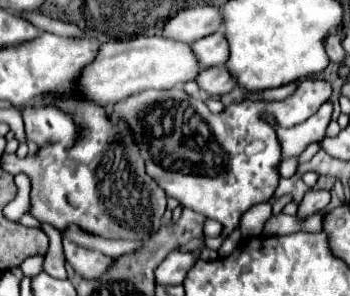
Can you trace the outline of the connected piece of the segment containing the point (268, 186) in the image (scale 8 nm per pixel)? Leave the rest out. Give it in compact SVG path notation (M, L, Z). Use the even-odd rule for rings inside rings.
M303 79L297 89L283 101L239 101L225 107L221 113L211 113L207 105L199 99L189 97L183 89L169 89L169 91L143 91L133 95L121 103L117 103L111 111L113 121L123 121L133 131L133 137L141 149L141 157L145 159L147 173L165 189L167 195L175 197L183 207L189 207L197 213L203 213L209 219L217 219L223 225L223 233L216 238L206 238L205 245L213 251L221 247L227 235L239 229L239 221L247 209L257 203L267 203L277 185L279 185L279 161L281 161L281 145L277 133L271 125L261 119L263 111L275 115L281 127L293 127L309 119L317 109L331 97L331 85L323 79L307 81Z

